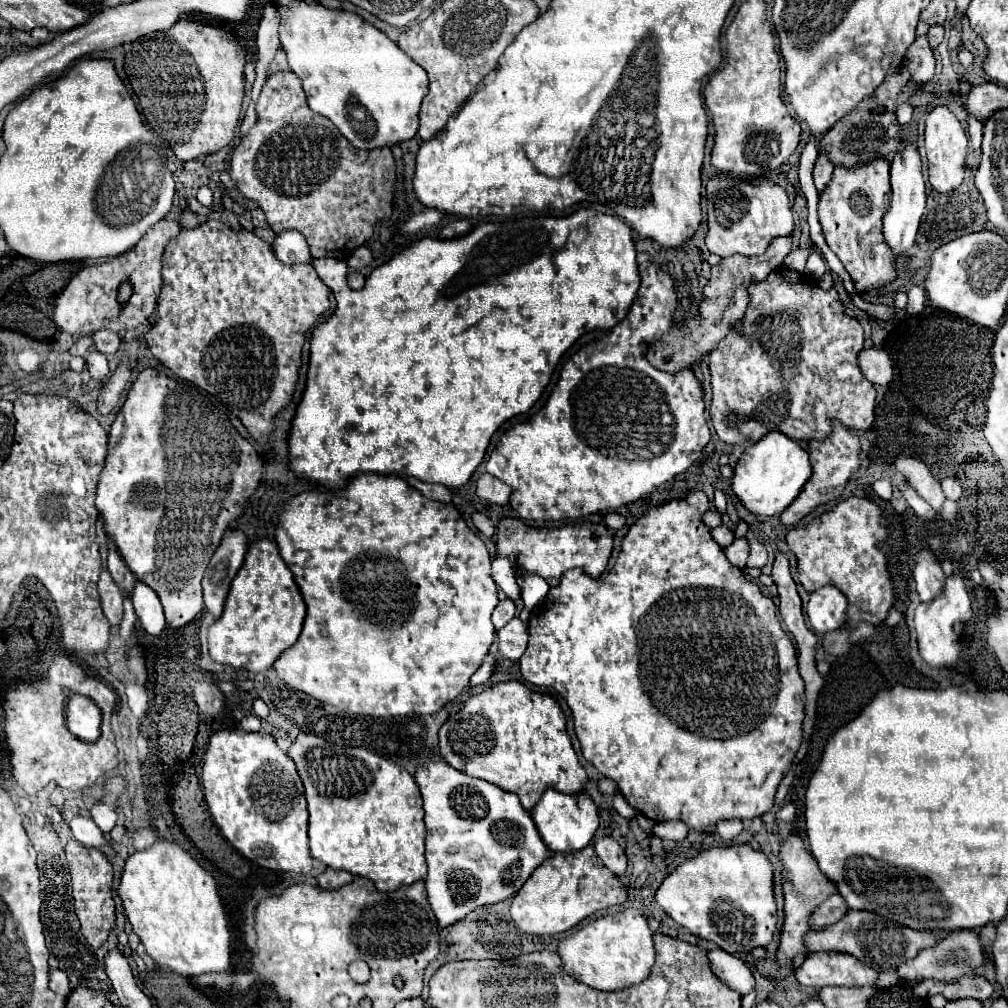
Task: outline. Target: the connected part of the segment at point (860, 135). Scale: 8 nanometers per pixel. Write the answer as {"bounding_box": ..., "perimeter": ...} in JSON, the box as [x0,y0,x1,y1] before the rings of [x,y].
{"bounding_box":[822,70,910,166],"perimeter":[[[898,70],[896,74],[890,74],[884,78],[884,82],[876,88],[872,98],[866,98],[852,110],[852,114],[846,114],[822,140],[824,152],[830,154],[830,160],[834,164],[844,164],[844,166],[854,166],[860,162],[870,162],[876,158],[892,160],[892,156],[900,150],[902,138],[900,138],[900,126],[896,122],[896,98],[900,90],[910,82],[908,70]]]}

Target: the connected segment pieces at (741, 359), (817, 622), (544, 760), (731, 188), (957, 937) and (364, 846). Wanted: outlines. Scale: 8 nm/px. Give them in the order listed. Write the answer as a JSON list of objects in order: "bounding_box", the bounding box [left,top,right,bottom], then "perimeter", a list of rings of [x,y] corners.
[{"bounding_box":[708,270,876,444],"perimeter":[[[774,270],[764,282],[750,284],[748,292],[750,304],[744,318],[708,356],[712,374],[710,418],[720,440],[728,444],[758,442],[776,430],[804,444],[808,440],[824,440],[832,432],[834,420],[844,422],[852,430],[868,430],[874,422],[876,390],[858,368],[858,352],[864,348],[864,330],[860,322],[844,314],[838,292],[834,288],[822,290],[796,272],[784,270]]]},{"bounding_box":[806,586,848,634],"perimeter":[[[824,586],[810,594],[806,608],[808,622],[816,634],[826,634],[844,624],[848,600],[834,586]]]},{"bounding_box":[440,680,586,812],"perimeter":[[[516,680],[486,688],[482,694],[472,696],[456,716],[450,716],[440,728],[440,754],[450,766],[468,776],[488,780],[506,792],[516,792],[524,810],[528,812],[534,808],[546,788],[554,788],[564,794],[576,794],[586,782],[586,772],[580,766],[566,734],[566,716],[556,700],[548,694],[530,690],[526,684]]]},{"bounding_box":[706,178,794,256],"perimeter":[[[712,178],[706,184],[708,190],[708,232],[706,248],[718,256],[760,256],[768,250],[774,238],[790,236],[794,230],[794,218],[790,210],[790,200],[784,188],[770,180],[760,180],[758,184],[742,182],[738,178]]]},{"bounding_box":[898,930,984,980],"perimeter":[[[960,930],[950,932],[948,938],[944,938],[940,944],[920,950],[916,958],[902,962],[898,966],[898,974],[904,980],[926,980],[926,978],[938,978],[938,980],[956,980],[964,974],[980,974],[984,966],[984,950],[978,934],[974,930]]]},{"bounding_box":[288,734,426,892],"perimeter":[[[300,734],[290,746],[288,754],[296,762],[298,774],[306,788],[308,838],[312,858],[334,870],[346,870],[354,876],[370,878],[380,892],[390,892],[426,878],[426,830],[422,820],[422,798],[414,778],[406,770],[390,764],[366,748],[344,750],[312,734]]]}]

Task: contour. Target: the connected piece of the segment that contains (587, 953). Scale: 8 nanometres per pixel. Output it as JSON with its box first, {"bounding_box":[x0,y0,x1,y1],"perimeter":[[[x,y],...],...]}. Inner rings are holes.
{"bounding_box":[558,908,654,990],"perimeter":[[[628,908],[614,916],[602,916],[560,940],[558,956],[574,980],[596,990],[622,990],[648,978],[654,966],[652,932],[646,918],[638,910]]]}

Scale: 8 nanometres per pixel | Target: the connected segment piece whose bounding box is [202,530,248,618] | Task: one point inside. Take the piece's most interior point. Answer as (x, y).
(228, 558)

